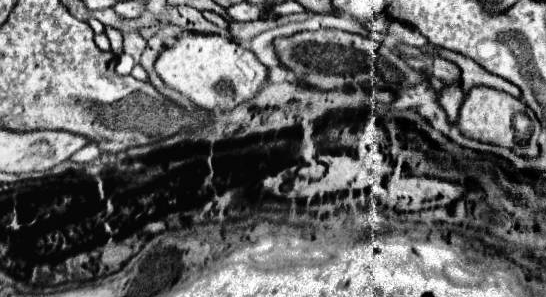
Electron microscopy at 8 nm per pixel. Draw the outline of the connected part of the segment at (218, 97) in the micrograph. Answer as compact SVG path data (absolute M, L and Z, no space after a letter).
M214 33L180 35L174 45L160 51L154 69L170 89L184 95L196 107L212 113L228 111L238 103L252 99L268 79L266 67L250 49Z

